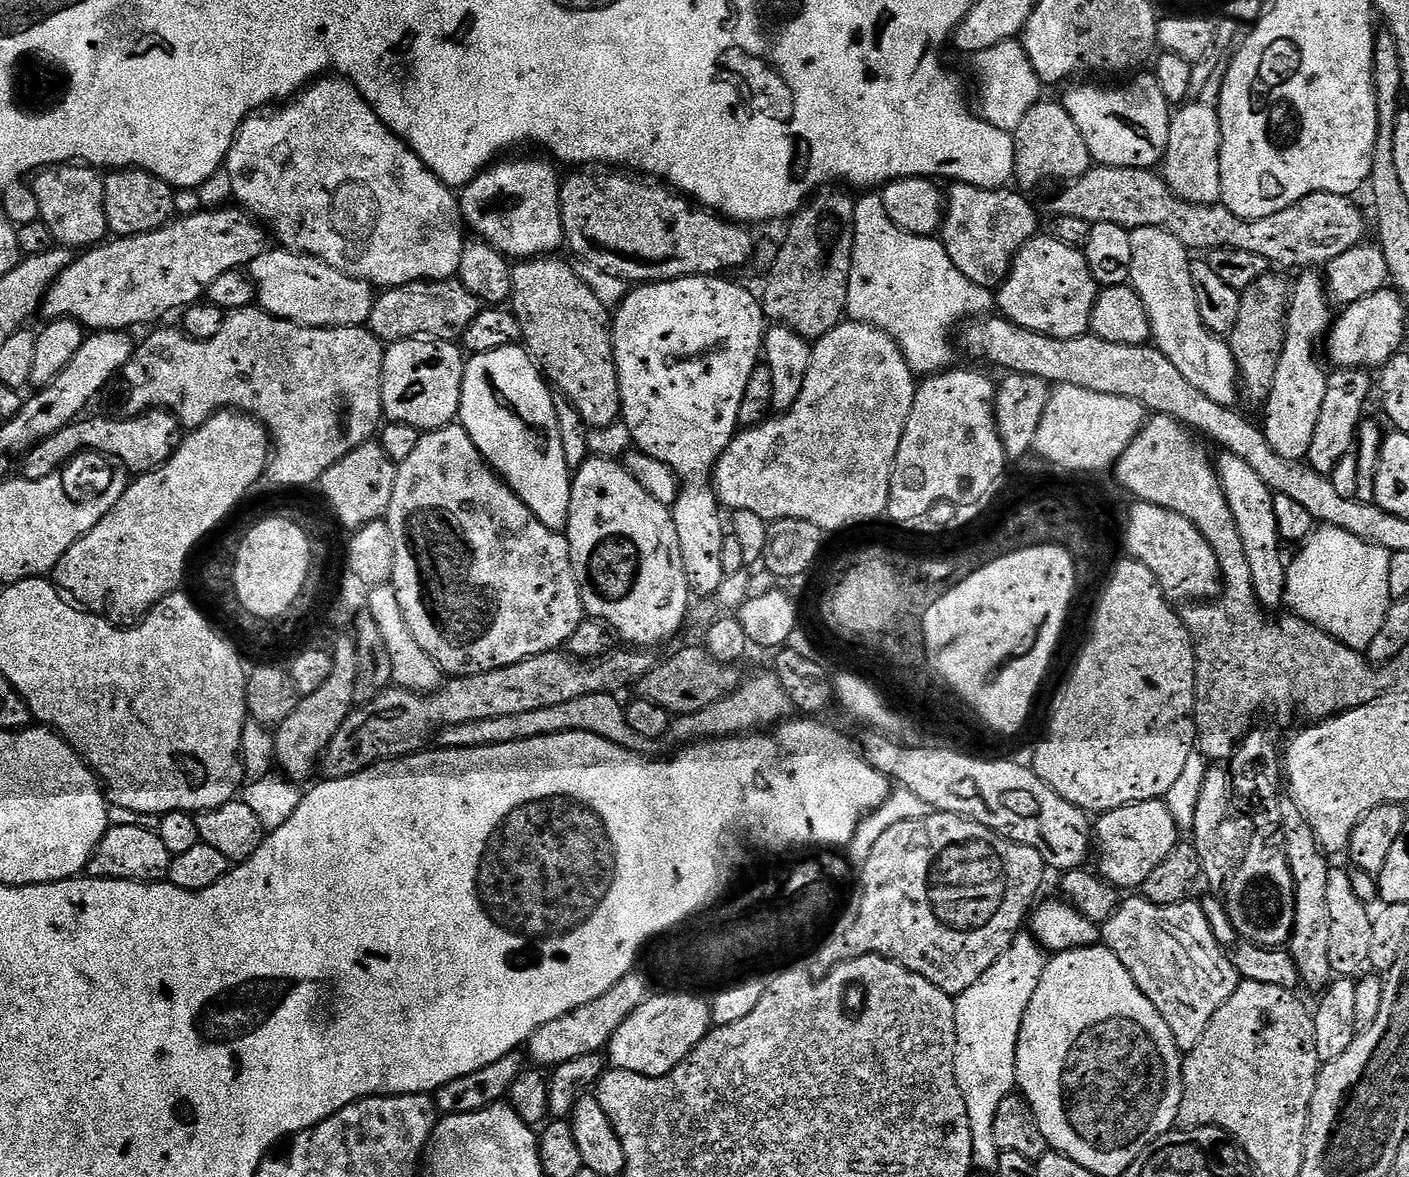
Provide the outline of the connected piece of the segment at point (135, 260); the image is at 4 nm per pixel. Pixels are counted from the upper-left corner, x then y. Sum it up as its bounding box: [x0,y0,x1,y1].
[42,206,266,332]

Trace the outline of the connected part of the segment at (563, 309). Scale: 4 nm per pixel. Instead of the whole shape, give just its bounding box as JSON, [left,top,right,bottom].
[510,258,621,428]

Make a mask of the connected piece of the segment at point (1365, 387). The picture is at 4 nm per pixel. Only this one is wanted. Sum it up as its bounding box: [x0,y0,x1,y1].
[1306,368,1374,477]

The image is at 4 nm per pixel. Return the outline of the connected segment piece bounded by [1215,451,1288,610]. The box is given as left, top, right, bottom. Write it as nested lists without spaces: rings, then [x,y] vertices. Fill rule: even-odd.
[[[1221,451],[1219,455],[1220,460],[1218,456],[1215,461],[1216,470],[1220,473],[1220,485],[1238,526],[1238,534],[1242,534],[1242,547],[1250,566],[1250,582],[1254,582],[1254,594],[1266,610],[1281,607],[1284,604],[1288,564],[1280,549],[1282,541],[1278,534],[1278,521],[1274,519],[1274,494],[1266,482],[1262,482],[1262,478],[1258,478],[1258,474],[1254,474],[1246,462],[1242,462],[1242,458],[1226,451]]]

